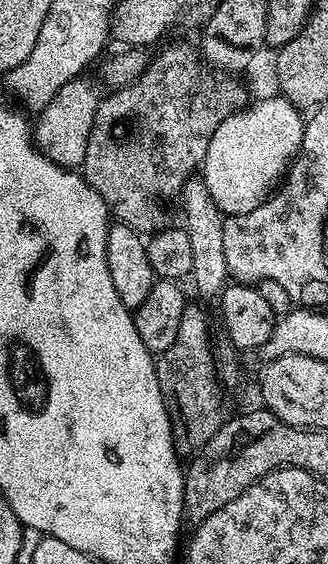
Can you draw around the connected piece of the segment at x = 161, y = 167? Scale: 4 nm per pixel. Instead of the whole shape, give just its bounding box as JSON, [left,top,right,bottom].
[82,42,202,236]

